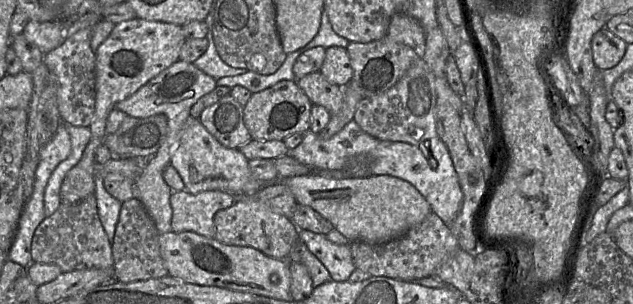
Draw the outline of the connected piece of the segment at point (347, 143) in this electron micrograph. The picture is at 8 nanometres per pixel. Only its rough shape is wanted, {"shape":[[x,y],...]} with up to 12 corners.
{"shape":[[352,120],[307,131],[287,156],[313,169],[366,159],[371,175],[412,184],[451,225],[463,193],[438,136],[382,141]]}

